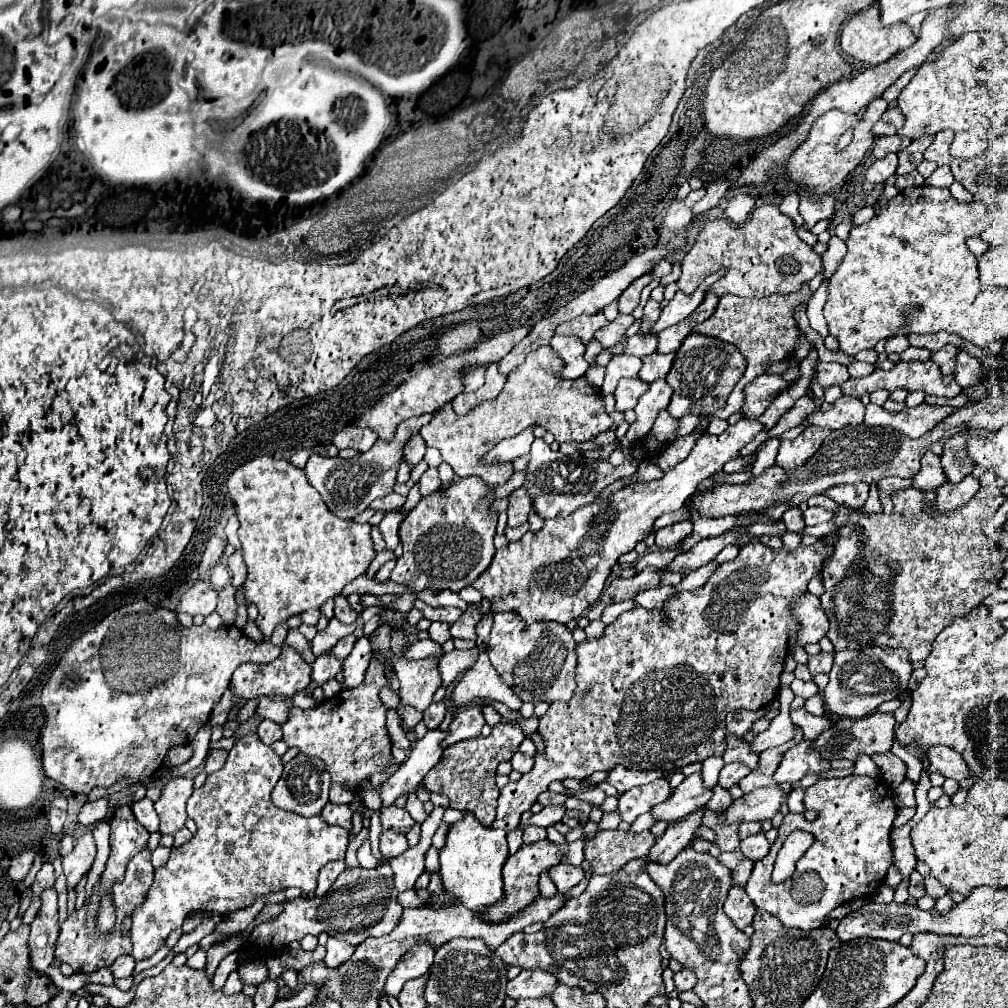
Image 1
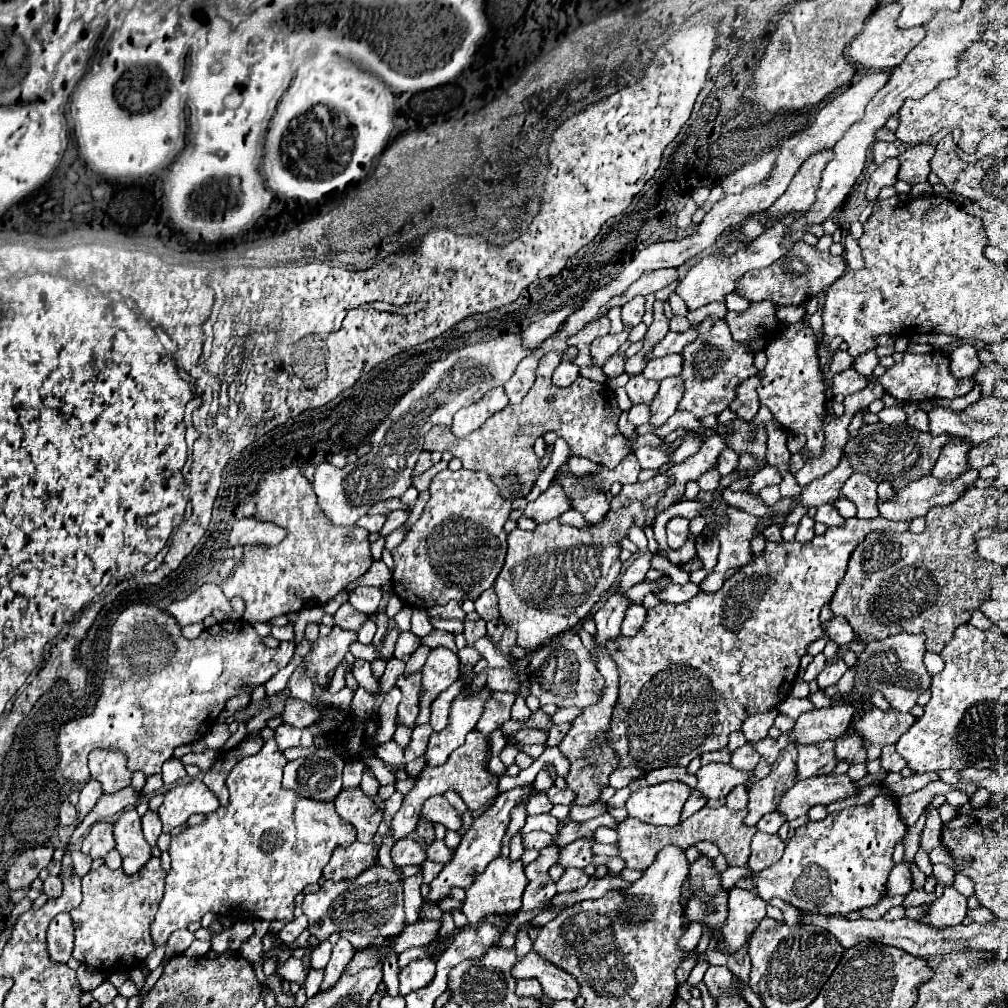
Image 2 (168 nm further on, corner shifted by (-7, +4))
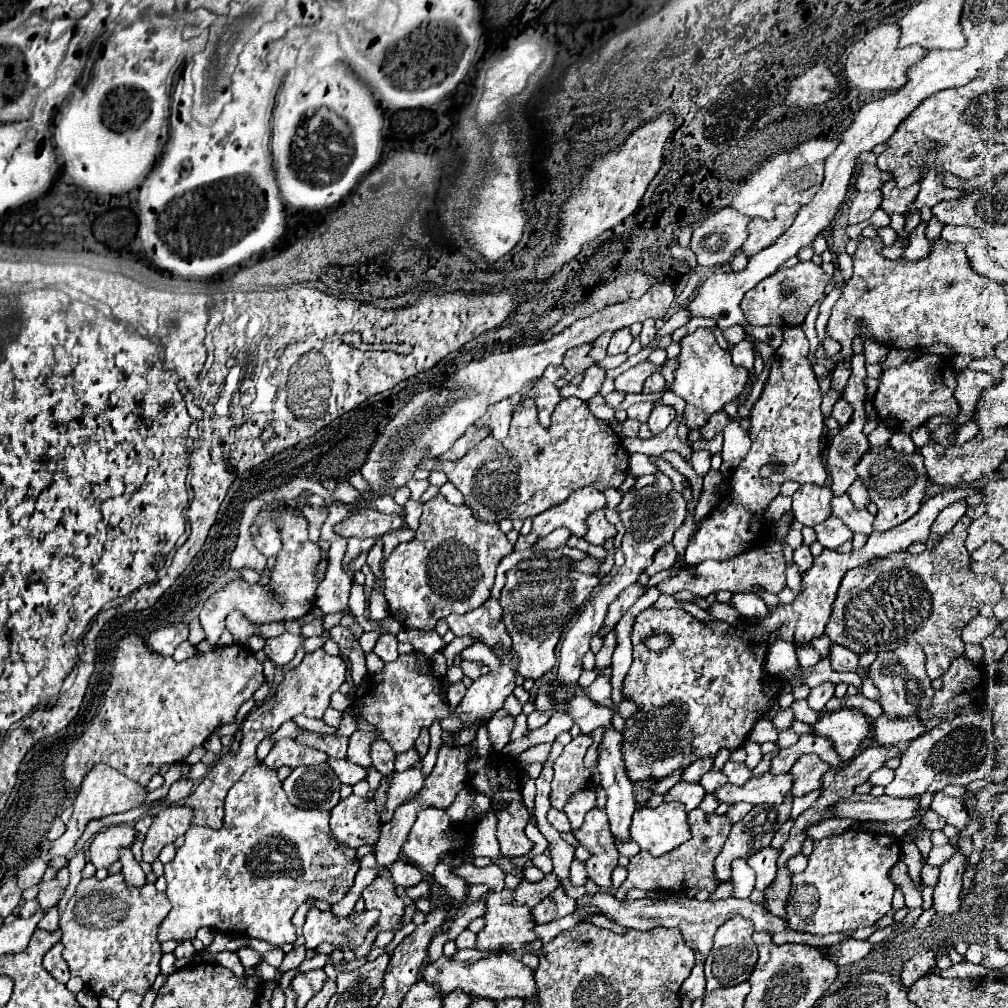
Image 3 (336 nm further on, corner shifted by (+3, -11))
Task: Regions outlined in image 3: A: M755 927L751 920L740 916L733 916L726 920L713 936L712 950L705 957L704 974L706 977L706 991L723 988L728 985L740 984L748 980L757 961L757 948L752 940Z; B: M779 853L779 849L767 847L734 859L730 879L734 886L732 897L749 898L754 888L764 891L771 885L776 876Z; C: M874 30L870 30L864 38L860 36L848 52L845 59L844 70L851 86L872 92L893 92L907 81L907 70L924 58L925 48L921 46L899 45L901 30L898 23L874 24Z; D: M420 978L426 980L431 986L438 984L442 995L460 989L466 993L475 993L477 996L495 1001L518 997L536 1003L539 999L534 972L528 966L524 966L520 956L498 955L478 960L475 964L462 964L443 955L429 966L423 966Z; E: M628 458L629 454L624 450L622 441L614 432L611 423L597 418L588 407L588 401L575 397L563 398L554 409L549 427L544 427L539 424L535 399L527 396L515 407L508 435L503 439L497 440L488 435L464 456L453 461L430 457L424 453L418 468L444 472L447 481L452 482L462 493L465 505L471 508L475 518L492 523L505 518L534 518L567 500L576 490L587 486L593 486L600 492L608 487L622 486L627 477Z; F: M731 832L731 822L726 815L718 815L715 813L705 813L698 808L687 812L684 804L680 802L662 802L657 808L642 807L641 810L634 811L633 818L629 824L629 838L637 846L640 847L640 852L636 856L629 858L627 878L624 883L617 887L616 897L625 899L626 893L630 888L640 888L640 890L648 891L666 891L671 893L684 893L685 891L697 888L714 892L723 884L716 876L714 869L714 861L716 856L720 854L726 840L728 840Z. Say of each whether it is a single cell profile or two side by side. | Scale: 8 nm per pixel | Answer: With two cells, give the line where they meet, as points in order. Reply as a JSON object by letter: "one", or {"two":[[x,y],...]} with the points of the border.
{"A":"one","B":{"two":[[749,855],[746,863],[754,874],[755,887]]},"C":"one","D":"one","E":"one","F":{"two":[[687,812],[686,821],[689,829],[687,839],[657,856],[648,851],[640,851]]}}

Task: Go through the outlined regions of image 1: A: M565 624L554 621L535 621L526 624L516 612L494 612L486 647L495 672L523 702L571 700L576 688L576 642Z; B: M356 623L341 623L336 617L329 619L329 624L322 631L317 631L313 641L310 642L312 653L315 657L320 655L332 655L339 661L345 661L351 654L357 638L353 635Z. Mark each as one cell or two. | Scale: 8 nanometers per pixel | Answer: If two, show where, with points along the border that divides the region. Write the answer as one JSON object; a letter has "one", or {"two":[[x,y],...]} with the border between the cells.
{"A":"one","B":{"two":[[352,634],[344,636],[326,654]]}}

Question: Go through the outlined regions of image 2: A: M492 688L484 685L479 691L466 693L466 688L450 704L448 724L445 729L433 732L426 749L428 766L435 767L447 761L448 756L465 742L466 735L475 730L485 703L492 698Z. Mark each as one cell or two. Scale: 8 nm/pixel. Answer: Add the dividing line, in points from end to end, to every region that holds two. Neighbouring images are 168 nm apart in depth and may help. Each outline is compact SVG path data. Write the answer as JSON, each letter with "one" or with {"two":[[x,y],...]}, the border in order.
{"A":"one"}

